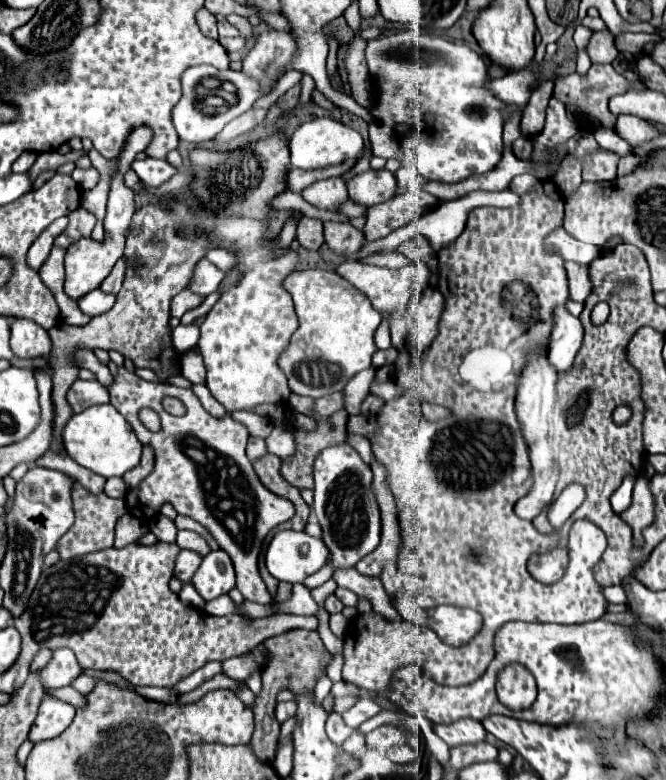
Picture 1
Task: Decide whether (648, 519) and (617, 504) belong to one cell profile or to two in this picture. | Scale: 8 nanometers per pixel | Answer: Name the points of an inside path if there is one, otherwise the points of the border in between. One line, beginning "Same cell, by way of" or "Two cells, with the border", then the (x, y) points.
Two cells, with the border (619, 513), (627, 511), (630, 508), (632, 502), (633, 488), (636, 482), (636, 475)

